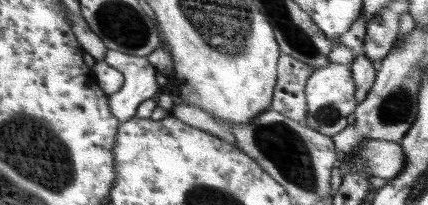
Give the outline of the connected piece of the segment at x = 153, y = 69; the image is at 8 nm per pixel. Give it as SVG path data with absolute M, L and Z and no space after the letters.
M108 50L106 61L121 69L127 77L125 86L111 96L112 111L119 120L129 122L138 116L141 105L162 89L157 80L158 68L147 56Z

